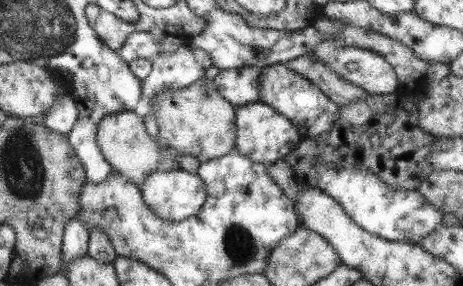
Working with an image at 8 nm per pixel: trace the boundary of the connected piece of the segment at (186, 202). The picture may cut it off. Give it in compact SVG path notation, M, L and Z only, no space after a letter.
M151 107L147 110L143 121L145 121L147 134L151 134L151 139L155 139L155 142L160 142L163 146L163 150L161 150L163 159L160 160L161 168L157 171L151 171L140 184L140 191L147 207L151 208L151 211L163 221L182 222L184 219L199 214L201 206L206 201L206 190L200 176L197 172L193 174L183 171L175 164L175 155L160 139L159 124L157 124L155 112L151 110Z

